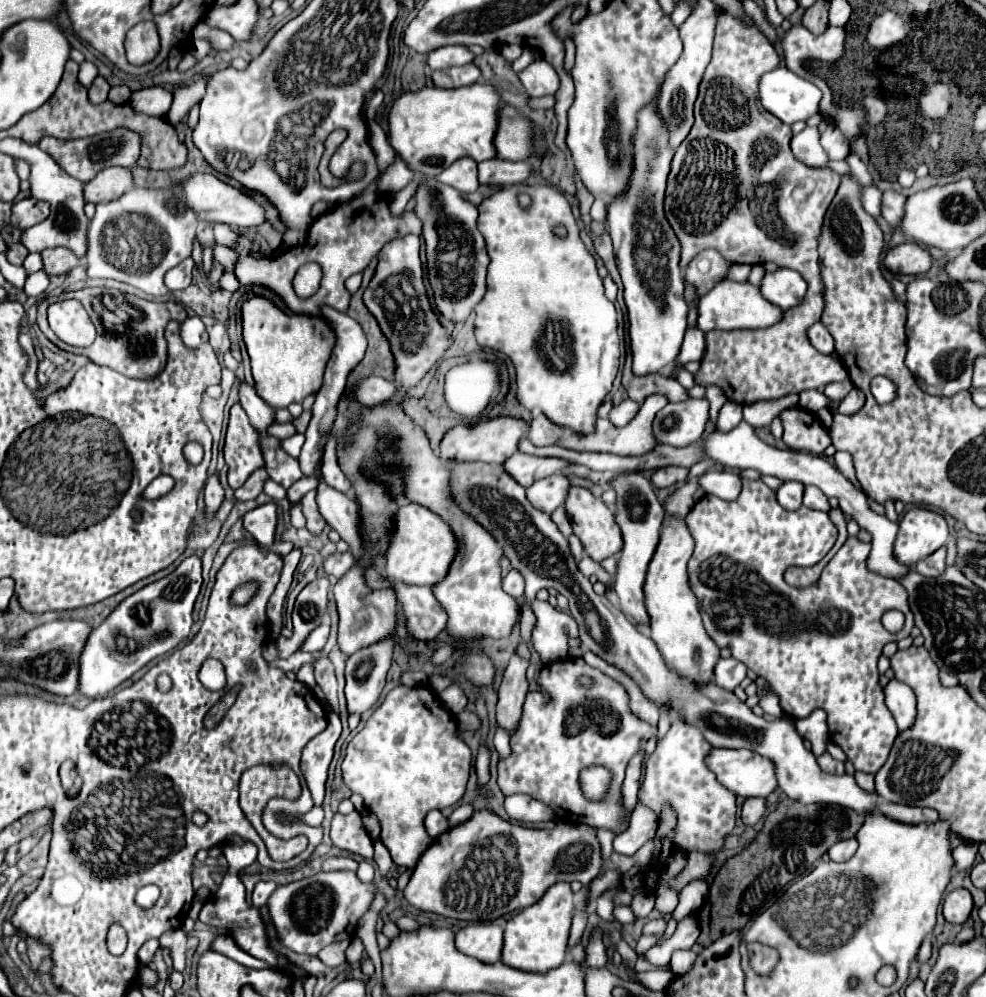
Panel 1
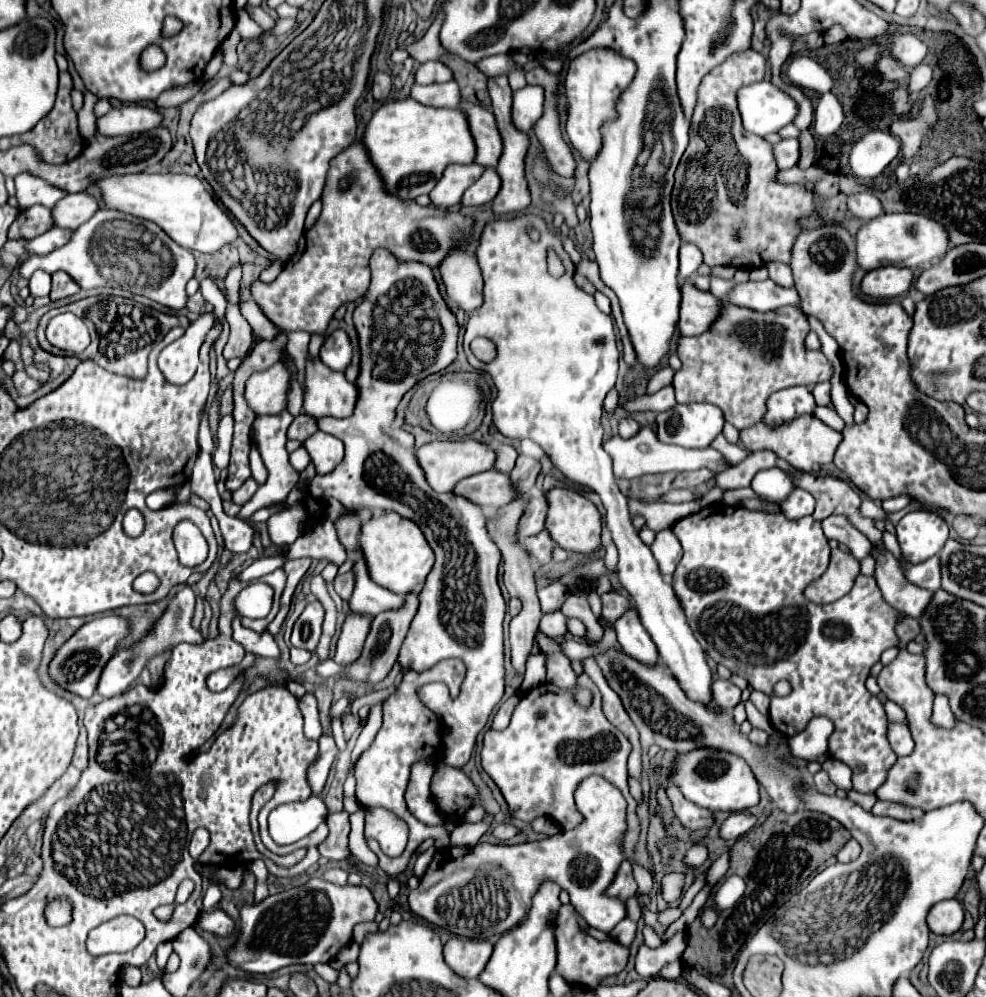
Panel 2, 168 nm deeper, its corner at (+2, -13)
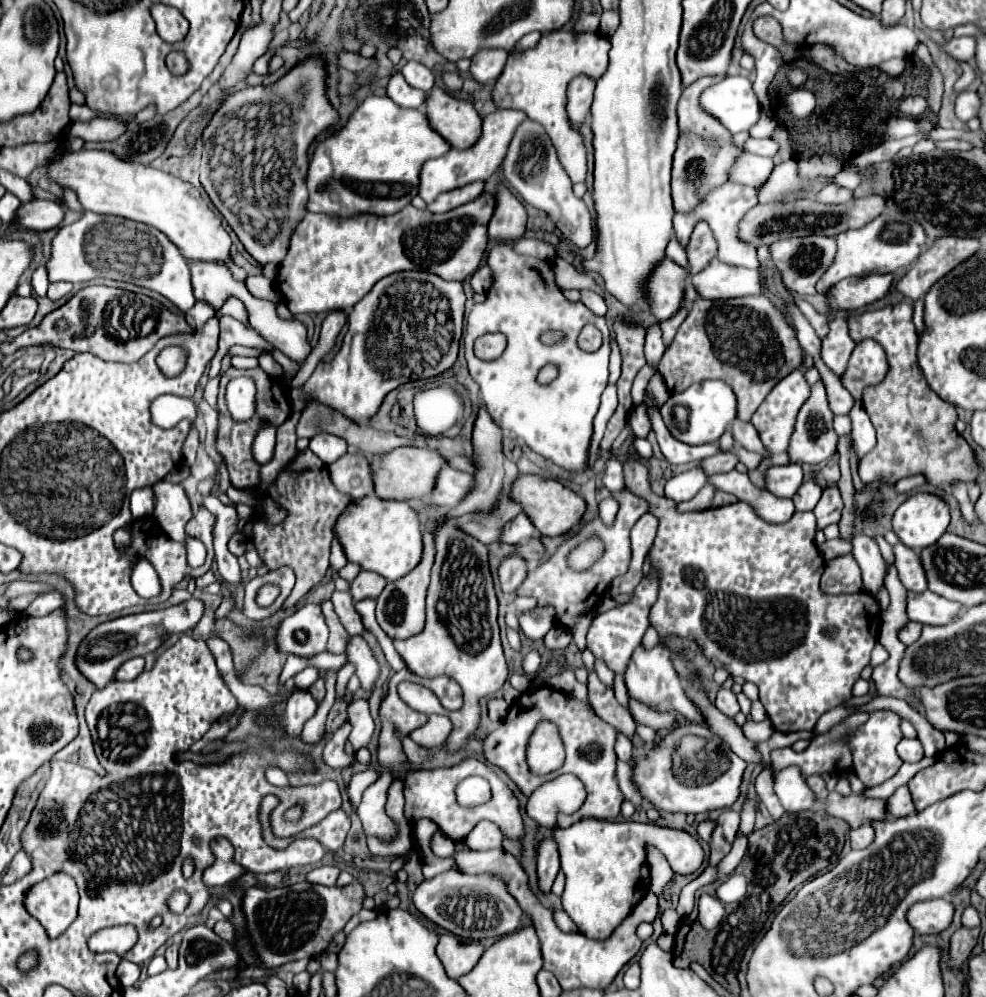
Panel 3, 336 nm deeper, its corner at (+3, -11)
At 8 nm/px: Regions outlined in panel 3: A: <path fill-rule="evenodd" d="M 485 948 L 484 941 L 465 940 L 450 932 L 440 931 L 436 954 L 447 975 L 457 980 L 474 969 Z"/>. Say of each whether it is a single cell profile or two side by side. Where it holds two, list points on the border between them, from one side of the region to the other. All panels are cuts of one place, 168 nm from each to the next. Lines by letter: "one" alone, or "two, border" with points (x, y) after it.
A: one

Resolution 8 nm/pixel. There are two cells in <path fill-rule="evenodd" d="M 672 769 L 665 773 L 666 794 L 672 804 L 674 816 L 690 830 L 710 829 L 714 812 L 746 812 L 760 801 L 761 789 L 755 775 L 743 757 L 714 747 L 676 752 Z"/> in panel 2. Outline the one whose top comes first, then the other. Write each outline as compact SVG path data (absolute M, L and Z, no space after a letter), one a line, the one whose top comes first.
M714 747L676 752L672 762L672 782L686 801L711 812L746 812L760 801L761 789L755 775L743 757Z
M671 770L665 773L666 778L666 794L668 800L672 804L672 811L674 816L678 818L680 823L690 830L710 829L714 824L714 812L707 809L699 808L694 803L686 801L683 794L680 794L678 787L672 782Z

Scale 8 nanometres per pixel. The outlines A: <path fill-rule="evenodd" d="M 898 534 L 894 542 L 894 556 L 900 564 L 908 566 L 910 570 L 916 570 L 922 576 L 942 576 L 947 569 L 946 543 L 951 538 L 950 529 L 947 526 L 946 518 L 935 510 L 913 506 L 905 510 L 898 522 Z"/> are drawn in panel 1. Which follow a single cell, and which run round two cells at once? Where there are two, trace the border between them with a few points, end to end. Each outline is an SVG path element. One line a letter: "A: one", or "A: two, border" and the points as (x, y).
A: two, border (945, 546), (941, 545), (928, 556), (921, 559), (915, 565), (915, 569)

